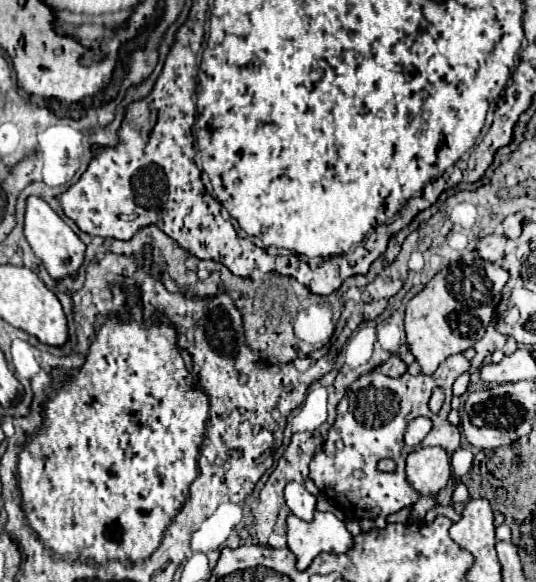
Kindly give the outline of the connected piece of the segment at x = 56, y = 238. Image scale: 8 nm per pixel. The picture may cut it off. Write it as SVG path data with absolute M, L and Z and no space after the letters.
M28 196L26 214L24 214L24 236L32 246L34 254L42 260L48 274L58 280L64 276L74 276L76 270L84 262L84 242L76 236L76 232L38 196Z

